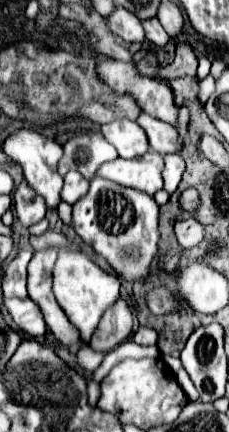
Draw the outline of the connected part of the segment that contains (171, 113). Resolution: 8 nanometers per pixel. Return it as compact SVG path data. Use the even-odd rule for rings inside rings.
M108 58L96 64L96 72L100 80L116 94L130 94L136 104L150 116L168 124L176 124L178 108L174 104L170 88L156 78L142 76L134 62Z

